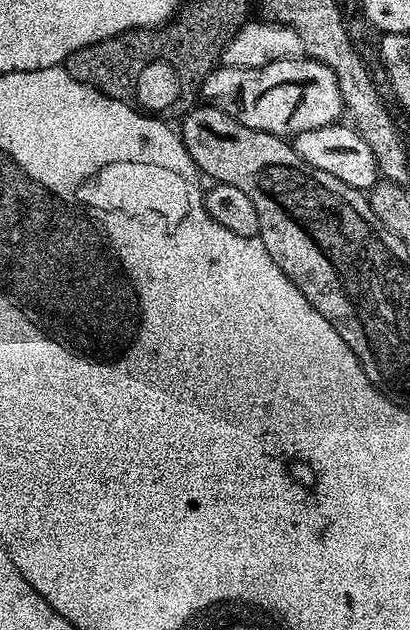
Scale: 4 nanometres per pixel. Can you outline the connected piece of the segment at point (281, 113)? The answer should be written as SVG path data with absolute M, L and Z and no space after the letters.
M285 58L260 68L219 65L207 76L200 91L203 103L228 112L240 124L279 136L293 136L312 128L335 125L343 117L338 77L314 58Z

